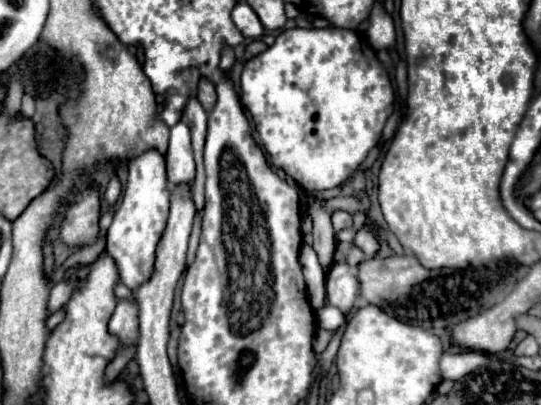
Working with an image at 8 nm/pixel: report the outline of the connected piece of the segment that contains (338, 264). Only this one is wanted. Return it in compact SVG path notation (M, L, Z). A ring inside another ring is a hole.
M334 261L326 275L326 299L330 305L338 307L342 313L352 311L358 295L356 273L350 271L346 261Z

